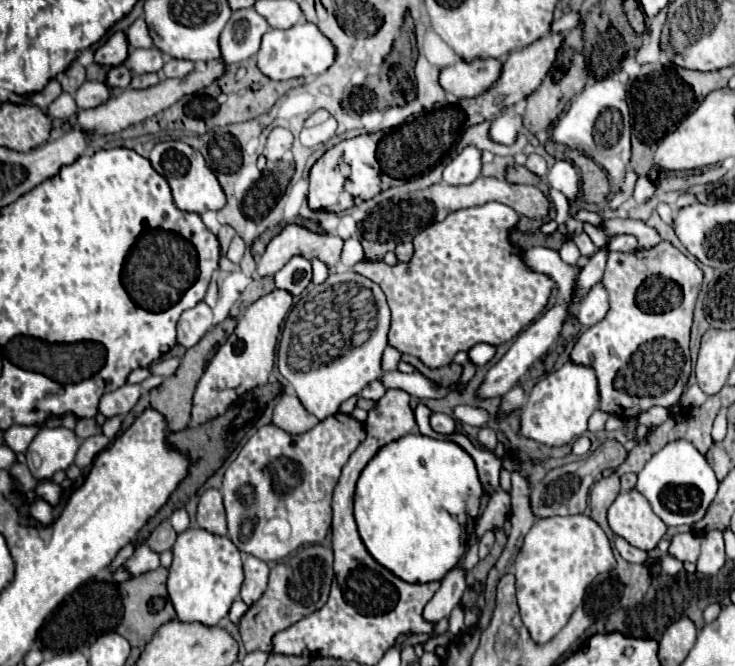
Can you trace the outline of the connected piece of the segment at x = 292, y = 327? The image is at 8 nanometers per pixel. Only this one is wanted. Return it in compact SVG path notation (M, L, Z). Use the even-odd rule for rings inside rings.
M350 270L342 274L330 274L324 284L312 286L288 314L278 346L278 370L292 384L304 408L316 418L324 420L328 416L334 416L340 410L342 402L360 394L366 384L382 378L384 368L380 366L380 362L384 348L388 346L388 328L390 308L378 284Z

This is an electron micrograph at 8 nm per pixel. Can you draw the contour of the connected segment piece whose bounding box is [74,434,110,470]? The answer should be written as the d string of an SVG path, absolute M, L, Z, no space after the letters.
M104 434L86 438L86 440L82 442L78 454L76 454L76 462L74 462L74 464L76 464L78 468L82 468L82 470L90 468L92 462L94 462L94 458L96 458L96 454L100 454L108 444L110 444L110 440L108 440Z

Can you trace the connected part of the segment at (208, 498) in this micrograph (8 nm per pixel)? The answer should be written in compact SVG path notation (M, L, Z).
M206 490L202 494L196 520L198 520L200 528L204 528L210 534L216 534L216 536L228 534L224 506L222 506L222 494L218 490Z

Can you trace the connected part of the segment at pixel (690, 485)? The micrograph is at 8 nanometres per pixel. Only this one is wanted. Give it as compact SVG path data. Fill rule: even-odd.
M676 440L654 454L638 472L636 490L650 502L654 514L666 526L692 526L708 512L708 506L718 490L718 480L714 470L708 466L708 460L692 442Z

